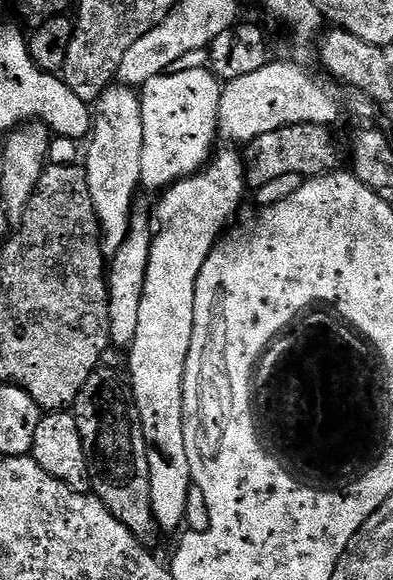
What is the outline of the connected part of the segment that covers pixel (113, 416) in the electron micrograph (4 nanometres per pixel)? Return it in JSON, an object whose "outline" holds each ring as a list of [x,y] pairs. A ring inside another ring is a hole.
{"outline":[[[108,365],[98,367],[91,373],[91,377],[87,377],[87,385],[83,385],[76,403],[71,408],[71,413],[77,419],[79,433],[88,444],[92,494],[101,499],[103,505],[111,509],[113,516],[123,521],[123,525],[127,525],[127,529],[131,529],[131,533],[142,545],[150,549],[156,548],[159,528],[151,509],[151,477],[145,456],[145,434],[139,417],[139,409],[133,402],[133,389],[128,378],[122,372],[120,375],[115,368],[108,367]]]}

